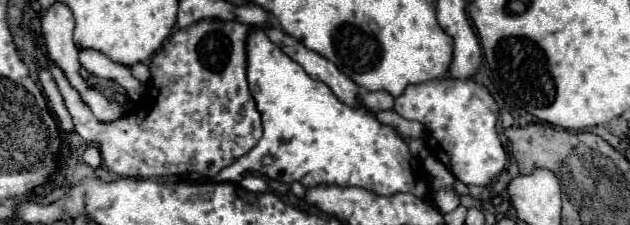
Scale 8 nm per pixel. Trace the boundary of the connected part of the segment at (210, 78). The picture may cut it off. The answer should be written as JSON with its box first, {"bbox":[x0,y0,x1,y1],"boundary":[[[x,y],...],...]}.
{"bbox":[50,18,262,178],"boundary":[[[204,18],[190,28],[176,30],[168,42],[156,52],[150,60],[150,82],[148,88],[156,92],[146,92],[144,98],[120,120],[114,120],[112,126],[92,128],[92,112],[82,102],[80,94],[68,84],[62,70],[50,62],[50,72],[60,88],[64,104],[72,116],[76,132],[98,144],[102,162],[108,170],[130,176],[130,178],[158,178],[158,176],[184,176],[198,172],[204,178],[214,178],[222,168],[236,162],[262,138],[262,122],[248,90],[246,82],[246,36],[250,26],[242,22],[228,22],[218,18]]]}

